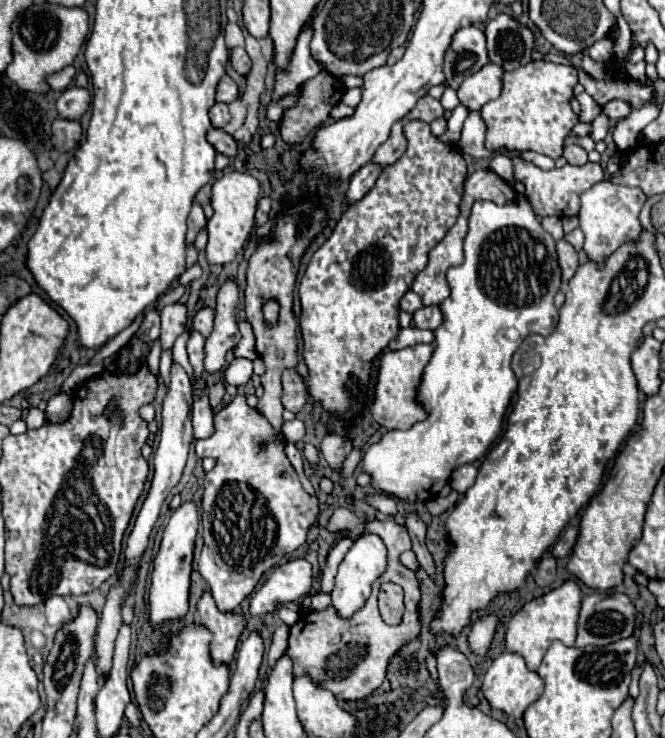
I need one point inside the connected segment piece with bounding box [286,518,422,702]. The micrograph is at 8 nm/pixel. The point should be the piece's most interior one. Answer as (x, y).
(364, 645)

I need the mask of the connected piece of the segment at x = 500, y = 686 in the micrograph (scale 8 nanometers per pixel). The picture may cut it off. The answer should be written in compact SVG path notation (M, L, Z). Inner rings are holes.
M502 652L498 658L494 658L494 662L490 664L490 668L484 674L484 684L482 684L482 692L484 692L486 700L490 702L490 706L498 708L514 718L522 718L524 710L540 698L542 690L544 690L542 678L536 672L528 670L524 658L514 652Z

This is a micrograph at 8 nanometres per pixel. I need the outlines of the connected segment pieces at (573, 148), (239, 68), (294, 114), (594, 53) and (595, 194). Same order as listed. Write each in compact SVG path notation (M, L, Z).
M570 144L564 148L564 158L568 160L568 164L572 166L584 166L588 162L588 156L584 152L584 148L576 146L576 144Z
M234 48L230 52L230 64L232 64L232 68L238 74L244 74L246 76L250 72L250 58L248 58L248 54L246 54L244 48Z
M320 72L318 76L306 80L300 86L296 106L284 110L280 120L282 140L288 144L302 142L302 138L328 120L330 110L340 102L344 94L344 84L330 72Z
M608 37L596 42L588 49L588 53L595 61L608 61L613 56L613 40Z
M602 180L596 186L592 186L588 192L584 192L580 200L582 200L582 208L578 218L580 218L580 228L586 234L584 250L588 258L592 258L594 262L602 264L602 260L608 258L622 242L638 238L642 230L638 214L642 210L642 204L646 202L646 196L642 190Z

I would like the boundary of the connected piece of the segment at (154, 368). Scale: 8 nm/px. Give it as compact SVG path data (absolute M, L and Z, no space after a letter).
M156 340L154 342L154 346L152 346L152 350L150 350L150 354L148 354L148 358L146 358L146 366L148 366L148 370L154 374L154 376L158 376L158 362L160 362L160 342Z

